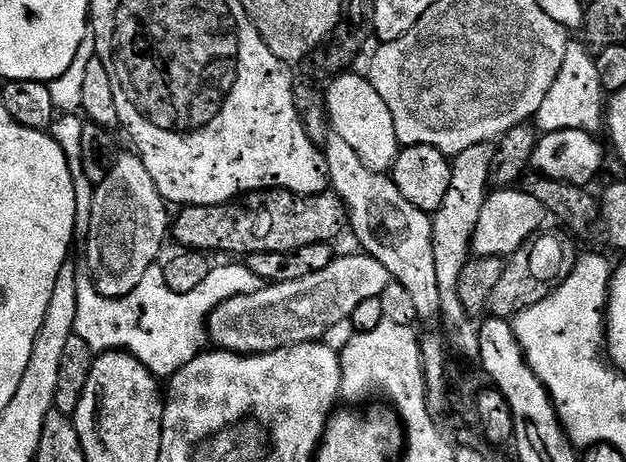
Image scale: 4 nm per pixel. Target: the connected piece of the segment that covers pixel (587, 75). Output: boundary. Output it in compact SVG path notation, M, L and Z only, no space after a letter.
M572 41L568 45L561 72L557 72L557 80L553 80L549 96L541 100L541 108L535 114L534 125L543 134L562 130L584 130L598 135L604 129L605 91L601 84L601 76L597 76L596 55L582 41L580 42Z

